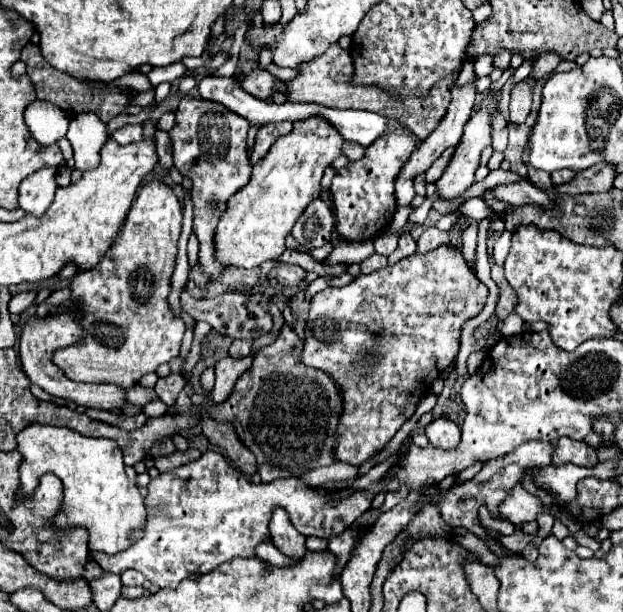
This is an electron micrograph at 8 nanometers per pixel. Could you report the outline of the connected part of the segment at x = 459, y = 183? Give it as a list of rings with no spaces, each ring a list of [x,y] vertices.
[[[489,95],[483,105],[481,105],[481,111],[477,111],[465,125],[465,131],[463,131],[463,137],[455,149],[455,155],[451,157],[443,177],[435,183],[437,185],[437,193],[441,195],[441,199],[455,199],[459,197],[461,193],[465,193],[471,185],[473,185],[473,179],[475,179],[475,171],[479,167],[479,155],[481,151],[491,145],[491,115],[499,111],[499,105],[497,105],[497,99],[493,95]]]

